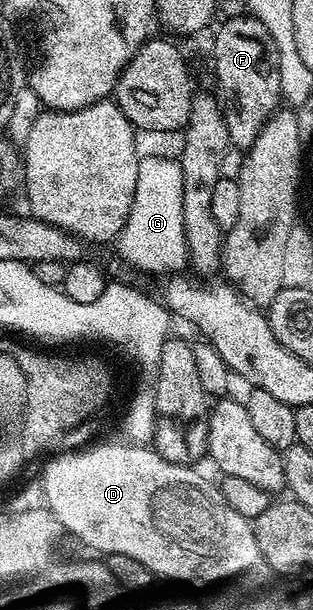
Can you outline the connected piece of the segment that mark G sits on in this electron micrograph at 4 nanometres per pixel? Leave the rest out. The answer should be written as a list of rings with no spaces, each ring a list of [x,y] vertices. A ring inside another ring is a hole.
[[[141,158],[135,197],[116,245],[121,255],[144,271],[177,272],[187,262],[182,224],[182,171],[174,159]]]

